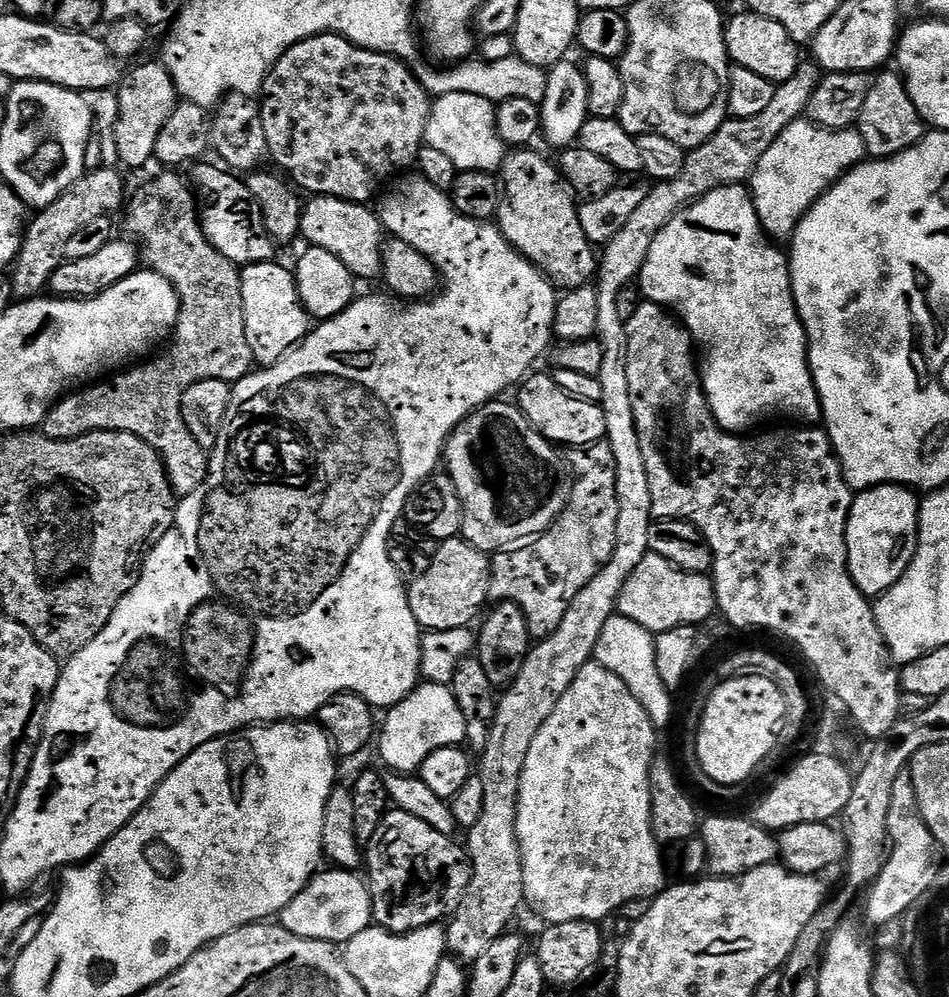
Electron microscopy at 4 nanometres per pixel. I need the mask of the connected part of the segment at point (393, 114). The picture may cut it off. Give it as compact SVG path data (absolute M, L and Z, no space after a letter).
M339 34L311 36L286 50L268 71L258 93L268 154L273 161L276 159L275 167L308 194L368 204L371 196L381 191L380 184L387 185L415 165L416 155L425 143L432 100L408 68L411 67L395 56L359 48Z

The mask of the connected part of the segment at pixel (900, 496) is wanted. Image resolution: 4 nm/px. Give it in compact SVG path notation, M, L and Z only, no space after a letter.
M879 484L877 488L866 488L855 493L852 509L846 522L846 550L848 551L848 569L852 580L863 596L879 598L890 586L906 574L910 562L916 553L916 531L920 525L921 497L903 484Z

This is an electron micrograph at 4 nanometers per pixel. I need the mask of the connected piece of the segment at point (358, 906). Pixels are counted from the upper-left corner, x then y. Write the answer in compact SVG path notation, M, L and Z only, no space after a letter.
M352 870L317 871L308 884L280 911L278 923L298 938L325 940L337 946L347 944L354 934L373 927L372 896L367 883Z

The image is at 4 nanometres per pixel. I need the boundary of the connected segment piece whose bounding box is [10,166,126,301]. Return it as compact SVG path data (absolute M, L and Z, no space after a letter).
M103 166L92 171L85 171L79 176L66 191L58 194L54 202L39 209L36 216L27 221L20 242L20 254L14 261L14 267L10 272L11 295L17 301L30 300L41 295L40 291L48 288L48 279L54 274L54 270L63 264L66 257L66 242L90 226L90 222L111 217L114 212L121 209L125 201L124 186L121 178L116 174L112 166Z

